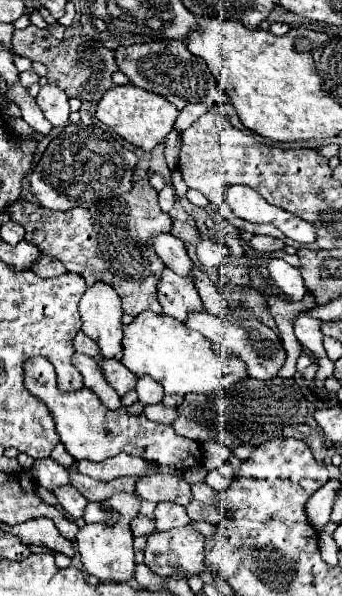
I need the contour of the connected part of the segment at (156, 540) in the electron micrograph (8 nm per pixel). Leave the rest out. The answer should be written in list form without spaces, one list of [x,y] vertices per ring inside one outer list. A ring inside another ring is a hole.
[[[192,525],[148,535],[144,563],[158,575],[170,577],[178,567],[186,575],[204,571],[204,535]]]

